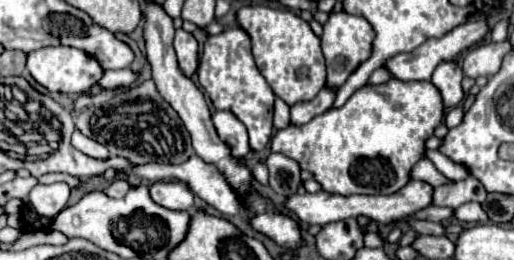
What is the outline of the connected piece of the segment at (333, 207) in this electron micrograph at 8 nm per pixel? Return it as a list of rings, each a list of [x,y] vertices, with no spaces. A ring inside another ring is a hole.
[[[410,181],[404,189],[400,189],[394,195],[350,195],[350,197],[342,197],[342,195],[330,195],[330,193],[296,193],[286,197],[284,201],[284,209],[288,209],[292,215],[296,215],[300,221],[308,223],[308,225],[324,225],[324,223],[332,223],[332,221],[340,221],[340,219],[348,219],[348,217],[358,217],[364,215],[368,219],[374,219],[378,223],[390,223],[396,219],[402,219],[404,215],[412,215],[428,205],[432,205],[432,193],[434,187],[426,181]]]

